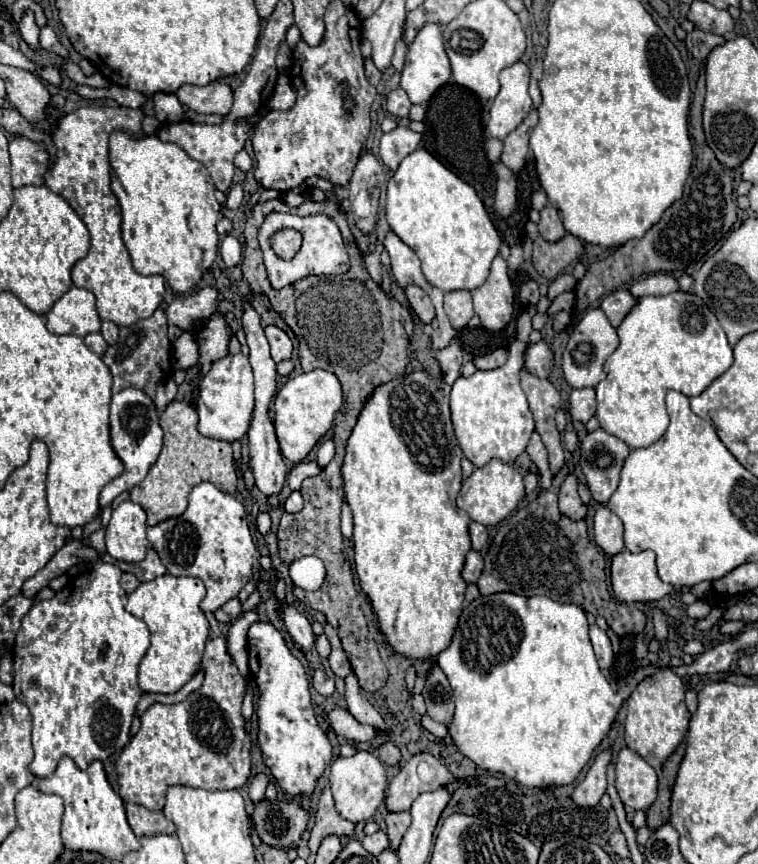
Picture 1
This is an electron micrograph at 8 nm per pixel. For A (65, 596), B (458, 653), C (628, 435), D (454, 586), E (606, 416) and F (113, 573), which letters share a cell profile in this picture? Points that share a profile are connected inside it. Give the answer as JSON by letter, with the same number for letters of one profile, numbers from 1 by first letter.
{"A":1,"B":2,"C":3,"D":4,"E":3,"F":1}

